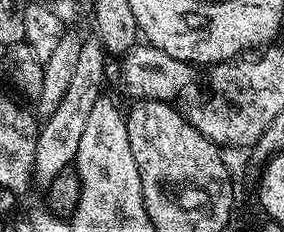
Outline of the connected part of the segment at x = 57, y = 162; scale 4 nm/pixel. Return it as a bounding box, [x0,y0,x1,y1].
[33,37,106,187]

